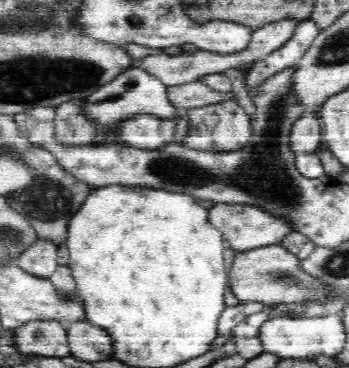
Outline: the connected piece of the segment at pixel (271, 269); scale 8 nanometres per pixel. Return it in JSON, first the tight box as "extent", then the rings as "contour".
{"extent":[229,244,325,304],"contour":[[[281,244],[260,247],[241,252],[234,257],[230,266],[229,284],[234,298],[239,302],[260,302],[268,304],[294,304],[295,301],[321,299],[325,287],[316,283],[314,278],[300,269],[300,259]]]}

